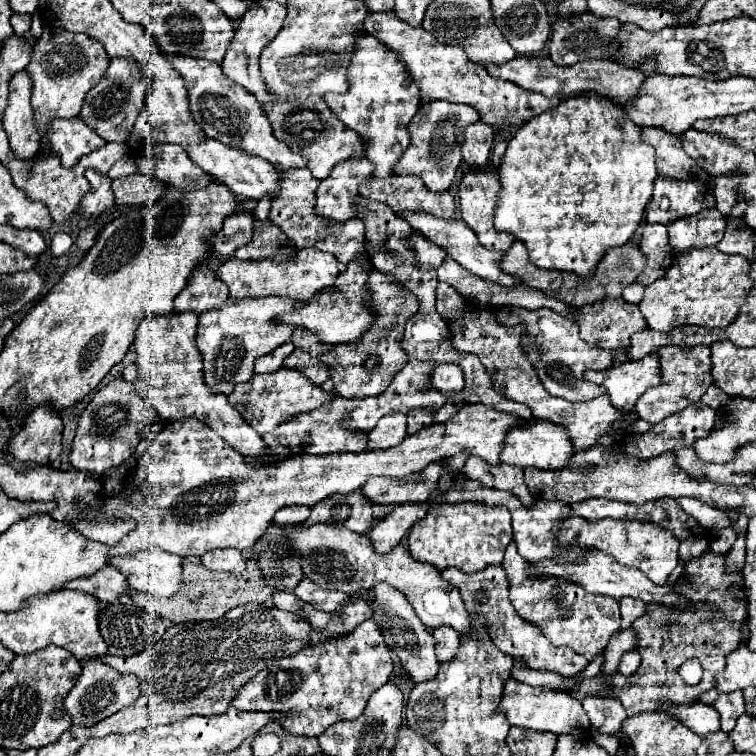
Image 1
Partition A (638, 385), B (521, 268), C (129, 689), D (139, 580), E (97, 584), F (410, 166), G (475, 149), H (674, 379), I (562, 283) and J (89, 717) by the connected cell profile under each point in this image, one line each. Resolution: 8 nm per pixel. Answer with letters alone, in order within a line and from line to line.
A
B I
C J
D
E
F
G
H

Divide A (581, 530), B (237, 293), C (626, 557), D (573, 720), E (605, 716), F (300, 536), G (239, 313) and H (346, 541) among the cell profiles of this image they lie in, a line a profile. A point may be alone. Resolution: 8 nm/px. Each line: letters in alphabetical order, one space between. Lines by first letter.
A C
B
D
E
F H
G

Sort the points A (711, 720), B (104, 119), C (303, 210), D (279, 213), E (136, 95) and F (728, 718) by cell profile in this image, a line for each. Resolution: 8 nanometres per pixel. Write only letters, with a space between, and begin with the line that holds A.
A
B E
C D
F

